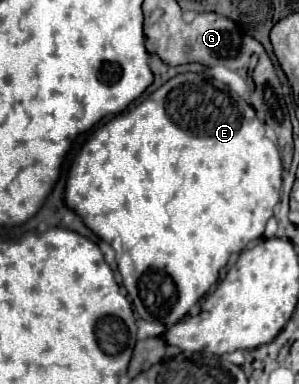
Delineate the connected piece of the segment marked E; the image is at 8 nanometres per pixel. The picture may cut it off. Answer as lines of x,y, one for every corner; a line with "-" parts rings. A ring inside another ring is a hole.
187,72
187,74
177,74
175,78
171,78
169,82
165,82
159,90
155,90
151,96
147,96
143,102
139,102
137,106
129,108
127,112
111,118
109,122
105,122
103,126
99,126
81,146
81,150
77,152
69,176
67,176
67,186
65,186
65,204
67,208
71,208
77,216
81,216
81,220
85,222
87,228
91,228
101,240
105,240
107,244
113,246
115,250
115,260
117,260
117,270
121,274
123,286
127,290
127,294
133,300
133,308
135,314
139,318
145,320
159,320
165,326
173,326
173,322
179,322
191,308
193,304
197,304
205,292
209,292
211,286
217,284
219,278
219,270
223,266
227,266
229,256
233,252
241,252
243,246
249,240
255,240
257,236
263,234
265,222
273,216
273,206
279,202
279,190
281,190
281,172
283,172
283,164
281,164
281,156
279,156
279,148
273,140
267,138
265,134
265,126
263,122
257,118
255,110
237,100
235,96
231,96
231,92
221,90
213,80
209,80
205,74
195,74
195,72
-
211,166
215,168
215,176
205,176
203,178
203,168

